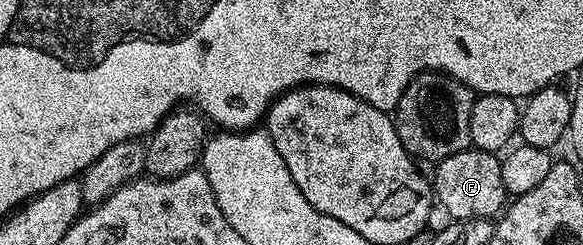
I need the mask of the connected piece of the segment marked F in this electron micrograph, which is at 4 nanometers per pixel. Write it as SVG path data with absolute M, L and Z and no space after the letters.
M470 146L453 157L445 157L434 164L433 195L452 220L489 219L494 220L504 210L509 196L505 181L501 181L501 159L494 151L478 151Z

